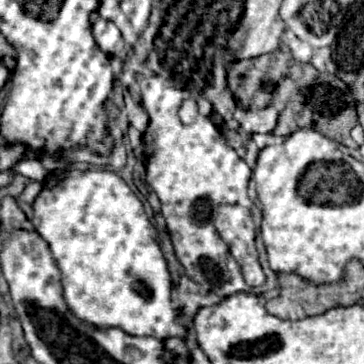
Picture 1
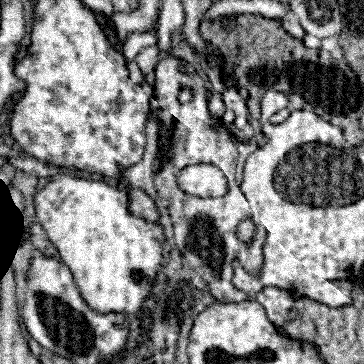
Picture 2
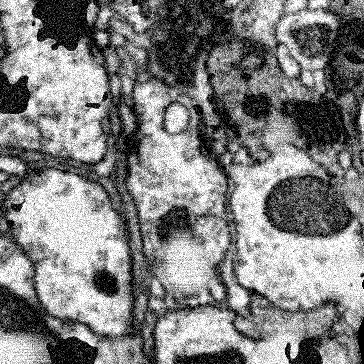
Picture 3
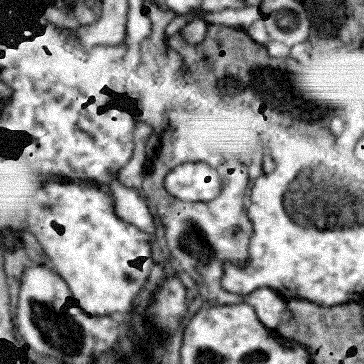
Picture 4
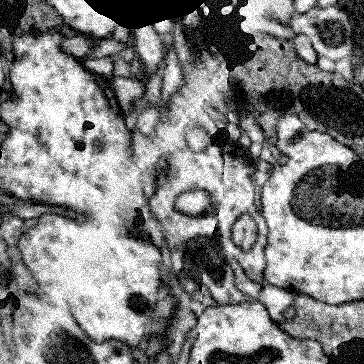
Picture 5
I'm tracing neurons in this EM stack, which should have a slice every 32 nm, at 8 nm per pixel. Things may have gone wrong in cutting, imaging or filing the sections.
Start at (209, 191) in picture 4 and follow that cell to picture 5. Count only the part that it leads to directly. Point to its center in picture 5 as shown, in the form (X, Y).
(194, 204)

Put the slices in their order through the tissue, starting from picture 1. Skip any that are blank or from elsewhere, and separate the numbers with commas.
1, 3, 5, 2, 4

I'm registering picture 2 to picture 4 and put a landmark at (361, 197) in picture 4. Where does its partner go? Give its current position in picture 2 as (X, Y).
(350, 177)

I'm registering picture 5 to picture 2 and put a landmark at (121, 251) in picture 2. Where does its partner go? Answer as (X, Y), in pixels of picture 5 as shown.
(118, 277)

